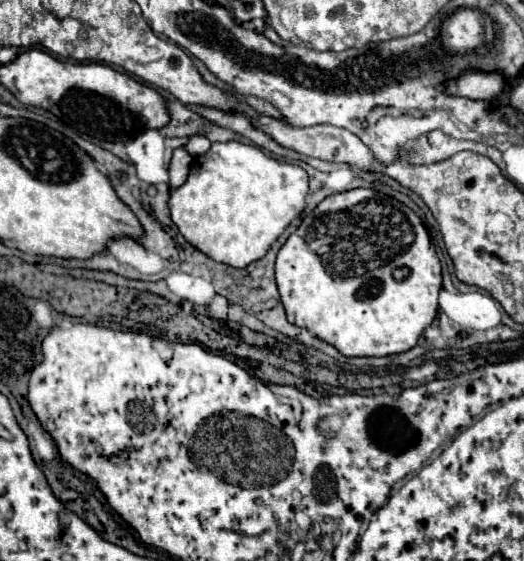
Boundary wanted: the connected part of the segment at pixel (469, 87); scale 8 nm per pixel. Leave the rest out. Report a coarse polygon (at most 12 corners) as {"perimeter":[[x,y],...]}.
{"perimeter":[[465,73],[447,91],[469,99],[503,93],[499,73]]}

